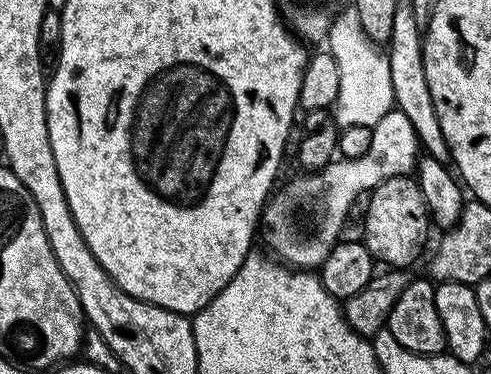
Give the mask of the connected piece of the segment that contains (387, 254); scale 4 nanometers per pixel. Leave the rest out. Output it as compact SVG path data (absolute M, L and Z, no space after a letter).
M399 175L382 181L367 196L368 208L364 211L362 242L373 260L388 269L408 269L424 251L428 239L430 216L422 197L419 182L412 175Z

